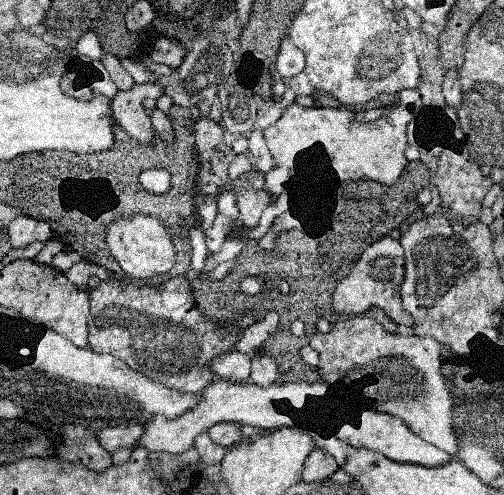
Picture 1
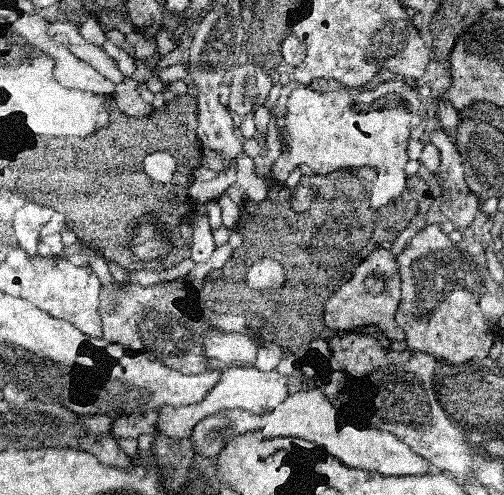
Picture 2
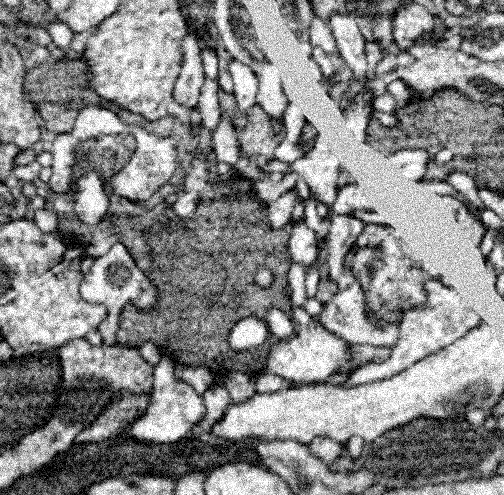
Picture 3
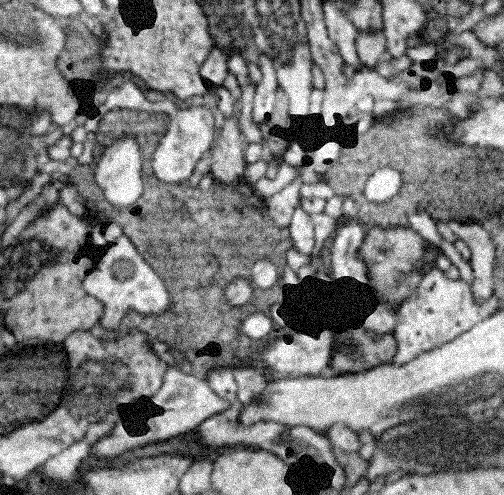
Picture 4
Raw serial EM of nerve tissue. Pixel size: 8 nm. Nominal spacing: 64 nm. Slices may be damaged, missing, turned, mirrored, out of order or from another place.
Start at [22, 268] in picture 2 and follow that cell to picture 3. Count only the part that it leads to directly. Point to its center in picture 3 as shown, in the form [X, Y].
[451, 312]

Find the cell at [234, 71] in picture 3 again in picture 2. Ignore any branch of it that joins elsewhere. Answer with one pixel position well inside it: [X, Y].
[260, 117]

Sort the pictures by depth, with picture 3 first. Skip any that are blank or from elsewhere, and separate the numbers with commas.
3, 4, 2, 1

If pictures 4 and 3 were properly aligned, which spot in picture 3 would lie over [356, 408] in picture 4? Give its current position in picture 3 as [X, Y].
[347, 417]

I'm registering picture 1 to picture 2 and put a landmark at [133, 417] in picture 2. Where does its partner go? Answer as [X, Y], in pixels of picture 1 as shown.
[128, 431]

